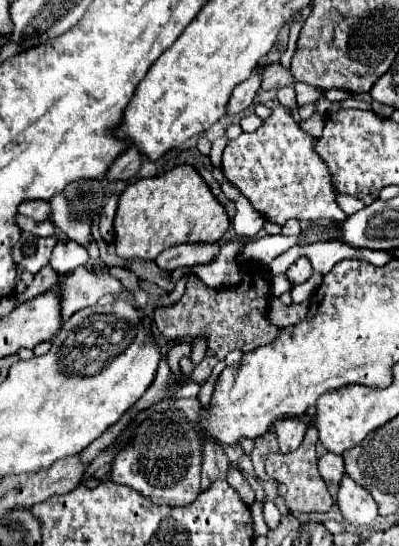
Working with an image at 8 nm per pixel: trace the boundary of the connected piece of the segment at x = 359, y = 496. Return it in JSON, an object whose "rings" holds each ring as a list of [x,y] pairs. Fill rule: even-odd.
{"rings":[[[345,476],[339,486],[337,504],[345,518],[345,524],[355,526],[355,528],[371,526],[373,520],[379,516],[377,504],[373,502],[371,494],[363,486],[353,482],[349,476]]]}

